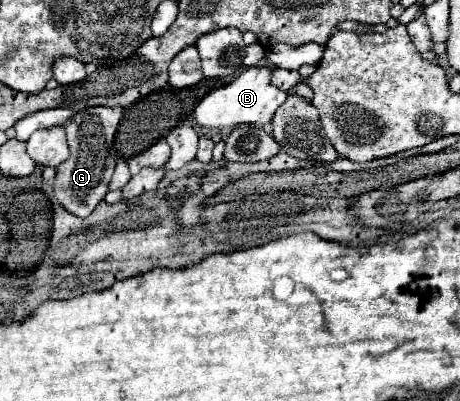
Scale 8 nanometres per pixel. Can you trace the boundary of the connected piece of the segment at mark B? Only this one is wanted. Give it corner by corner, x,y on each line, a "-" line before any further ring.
253,66
243,70
227,86
211,90
195,108
195,120
207,128
235,128
239,124
269,124
275,110
285,102
287,92
271,84
273,70
269,66

